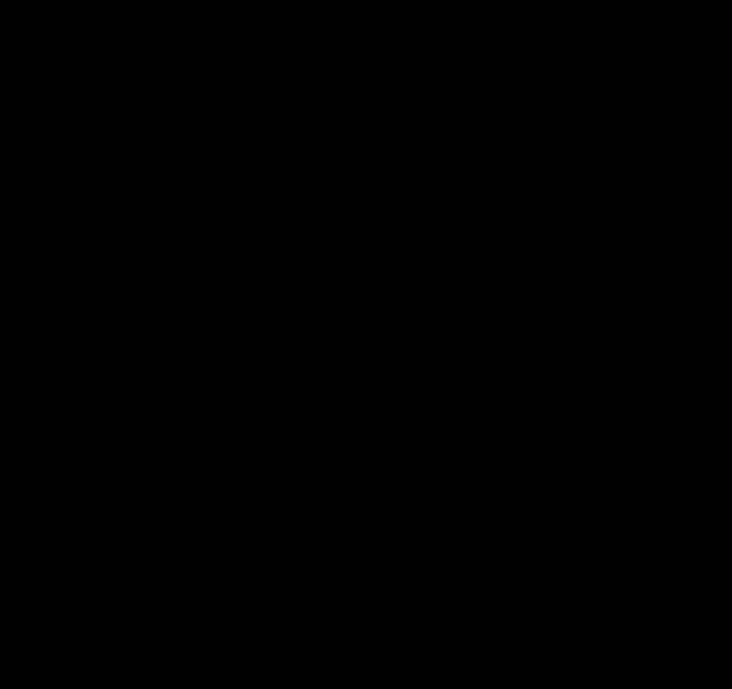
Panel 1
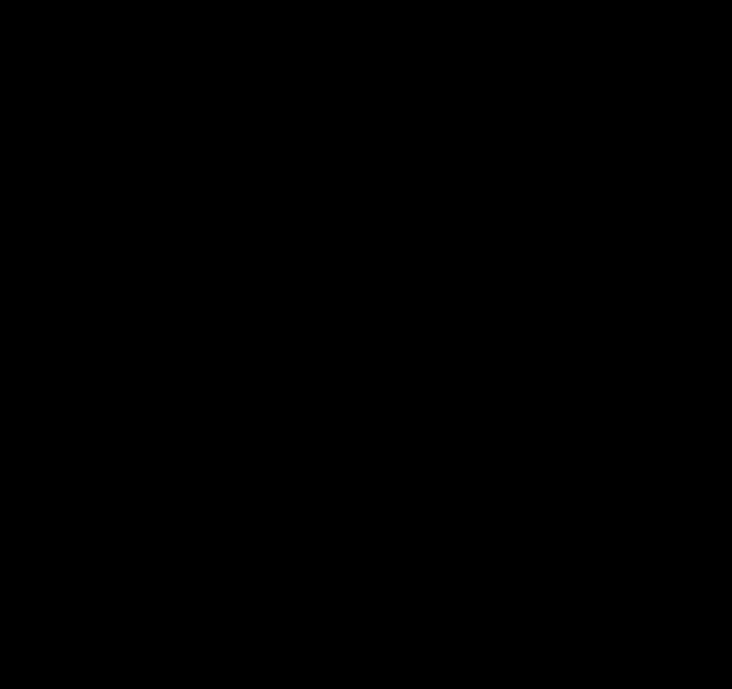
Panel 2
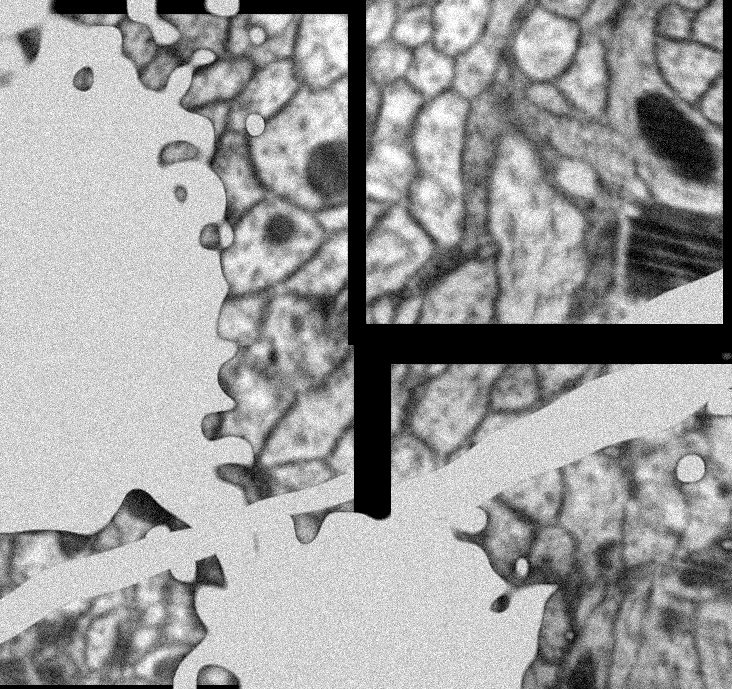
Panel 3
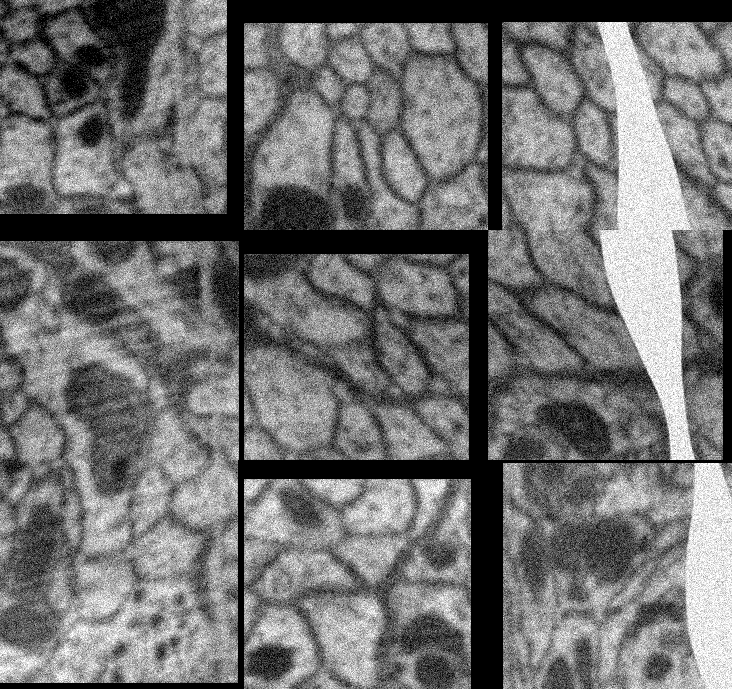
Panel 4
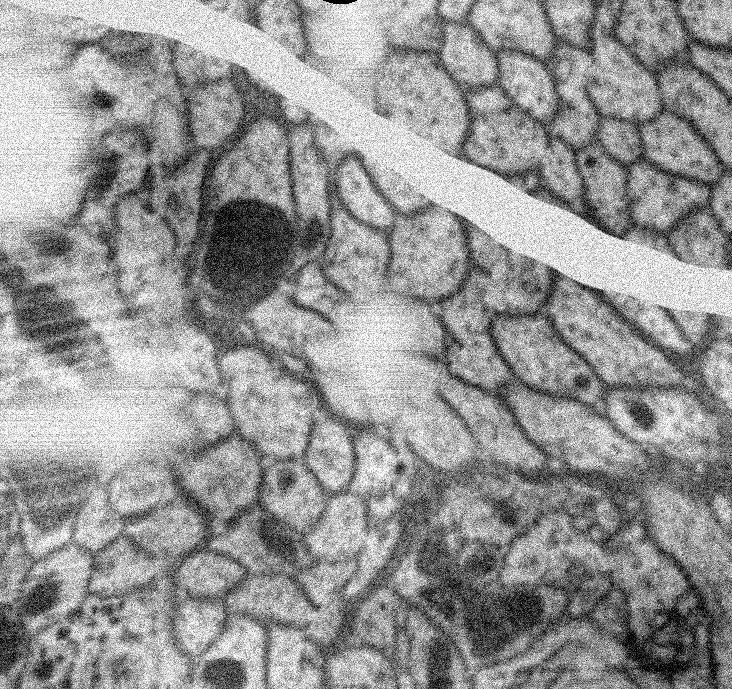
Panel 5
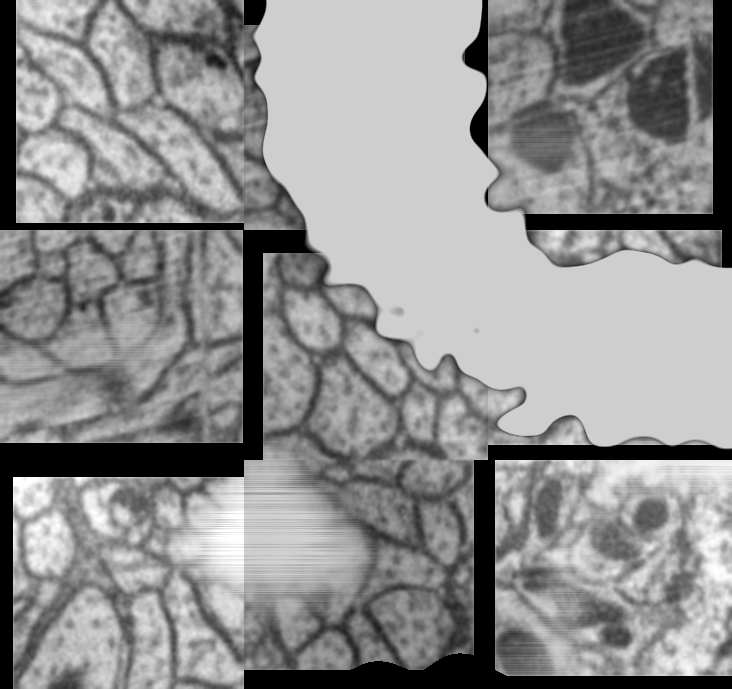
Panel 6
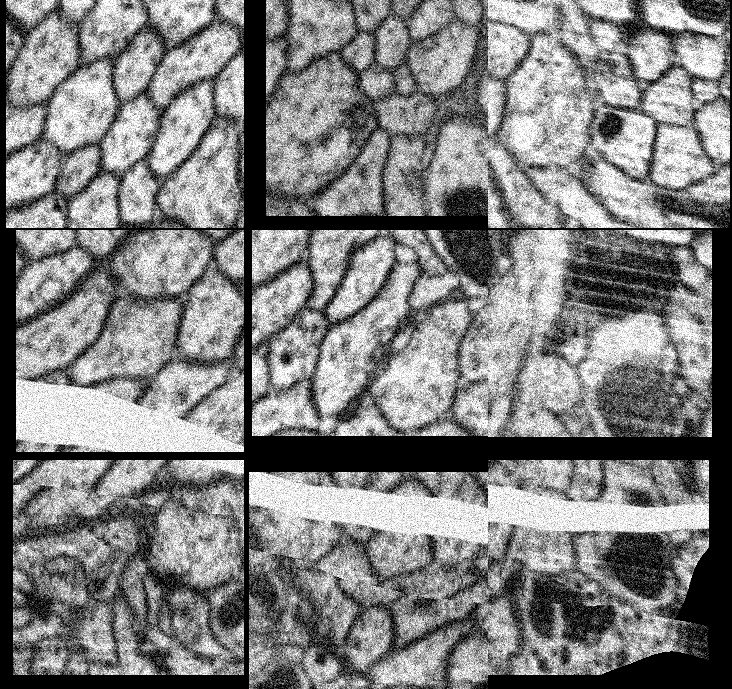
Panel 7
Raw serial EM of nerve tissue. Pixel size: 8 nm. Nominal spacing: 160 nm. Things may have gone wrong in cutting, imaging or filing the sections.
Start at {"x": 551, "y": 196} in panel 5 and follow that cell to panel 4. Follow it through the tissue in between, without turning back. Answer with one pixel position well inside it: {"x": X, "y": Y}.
{"x": 559, "y": 205}

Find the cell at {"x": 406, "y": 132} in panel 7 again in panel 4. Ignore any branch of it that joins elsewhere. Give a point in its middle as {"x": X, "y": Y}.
{"x": 386, "y": 100}

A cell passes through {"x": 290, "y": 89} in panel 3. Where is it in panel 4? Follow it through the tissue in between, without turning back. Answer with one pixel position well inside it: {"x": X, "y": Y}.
{"x": 481, "y": 57}

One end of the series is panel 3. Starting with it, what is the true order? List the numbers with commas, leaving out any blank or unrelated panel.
3, 6, 7, 5, 4

